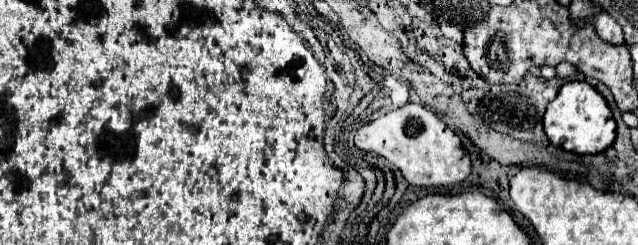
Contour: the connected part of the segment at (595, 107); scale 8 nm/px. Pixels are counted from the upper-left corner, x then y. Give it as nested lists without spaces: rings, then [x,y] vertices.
[[[585,81],[565,83],[559,89],[557,97],[547,105],[543,123],[545,133],[553,145],[579,155],[605,151],[615,141],[615,129],[617,129],[617,123],[605,97]]]

